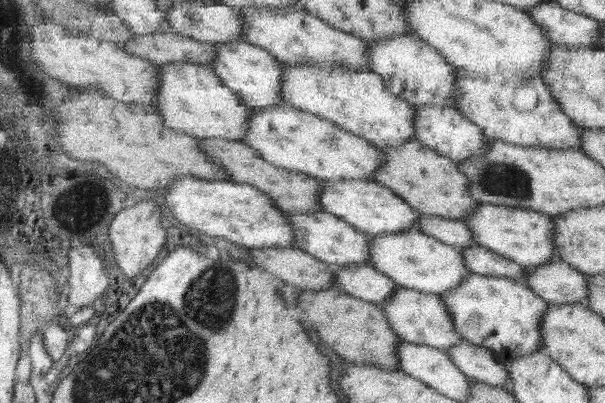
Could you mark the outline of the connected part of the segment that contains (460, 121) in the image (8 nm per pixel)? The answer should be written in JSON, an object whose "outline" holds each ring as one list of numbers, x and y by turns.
{"outline":[[416,105,415,108,417,109,415,137,419,142,436,150,438,154,460,163,474,156,480,156,482,151,485,151,485,143,489,143,490,137,486,137,481,127,460,110,437,105]]}

